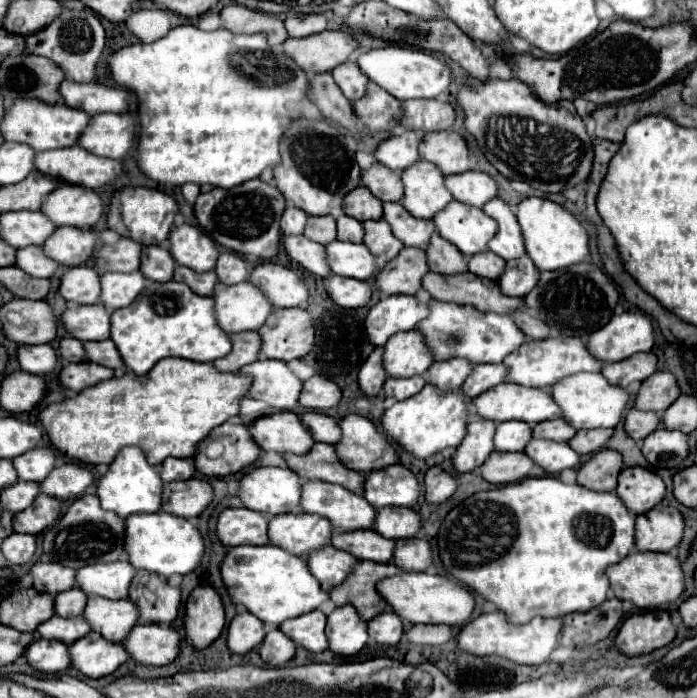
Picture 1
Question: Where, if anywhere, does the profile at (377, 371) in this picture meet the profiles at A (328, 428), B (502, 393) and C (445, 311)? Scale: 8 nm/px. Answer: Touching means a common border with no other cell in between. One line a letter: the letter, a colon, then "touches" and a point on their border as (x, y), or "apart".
A: apart
B: apart
C: apart

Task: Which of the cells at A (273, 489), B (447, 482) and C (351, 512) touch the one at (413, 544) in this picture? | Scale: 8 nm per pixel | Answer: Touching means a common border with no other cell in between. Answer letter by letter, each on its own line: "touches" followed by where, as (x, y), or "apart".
A: apart
B: apart
C: apart

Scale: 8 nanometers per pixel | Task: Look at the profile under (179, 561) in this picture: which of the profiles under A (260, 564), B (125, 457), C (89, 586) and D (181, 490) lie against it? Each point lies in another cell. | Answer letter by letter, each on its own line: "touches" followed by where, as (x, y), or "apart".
A: apart
B: touches (143, 511)
C: touches (129, 562)
D: touches (177, 515)

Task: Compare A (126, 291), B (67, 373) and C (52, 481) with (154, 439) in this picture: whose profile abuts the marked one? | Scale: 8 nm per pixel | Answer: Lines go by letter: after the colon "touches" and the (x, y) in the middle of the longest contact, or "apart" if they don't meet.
A: apart
B: touches (95, 384)
C: touches (80, 463)

